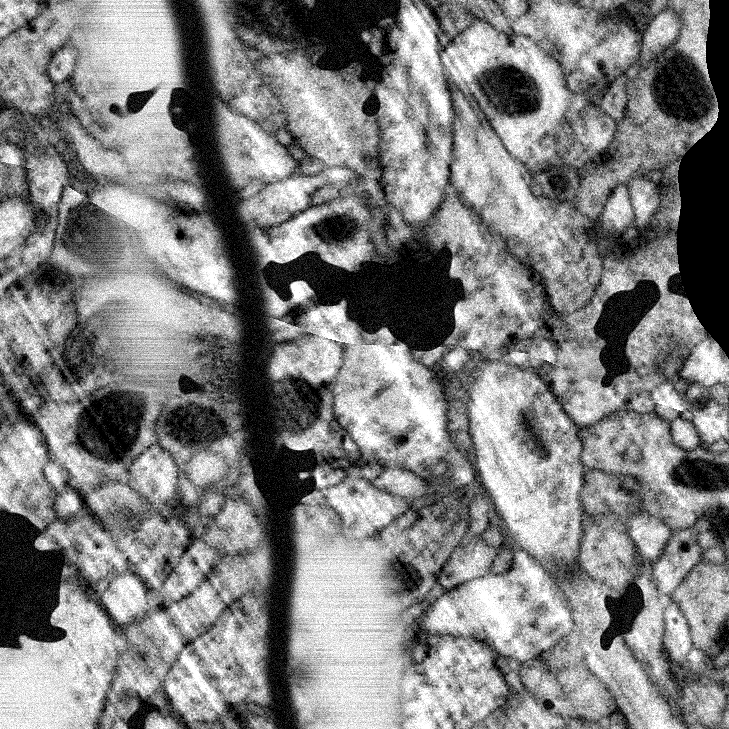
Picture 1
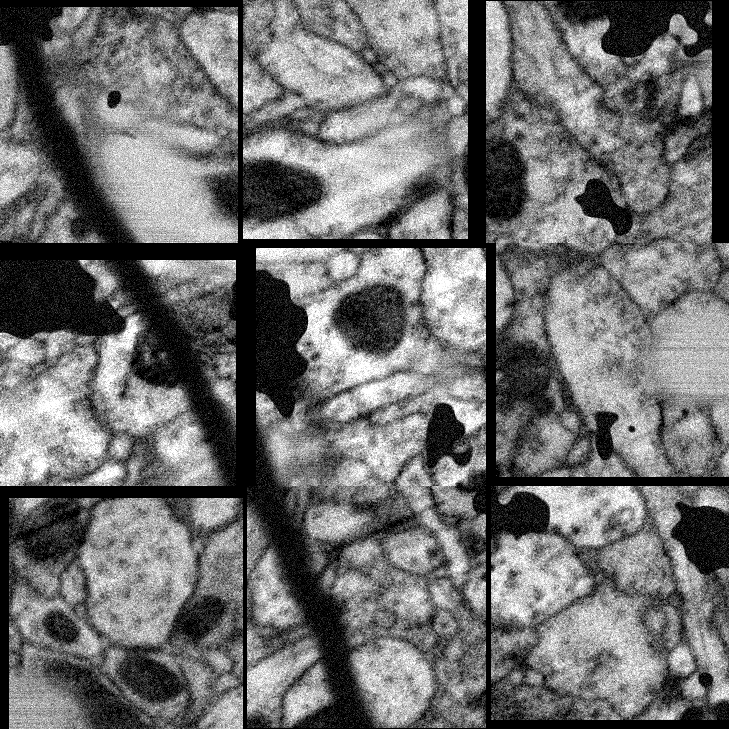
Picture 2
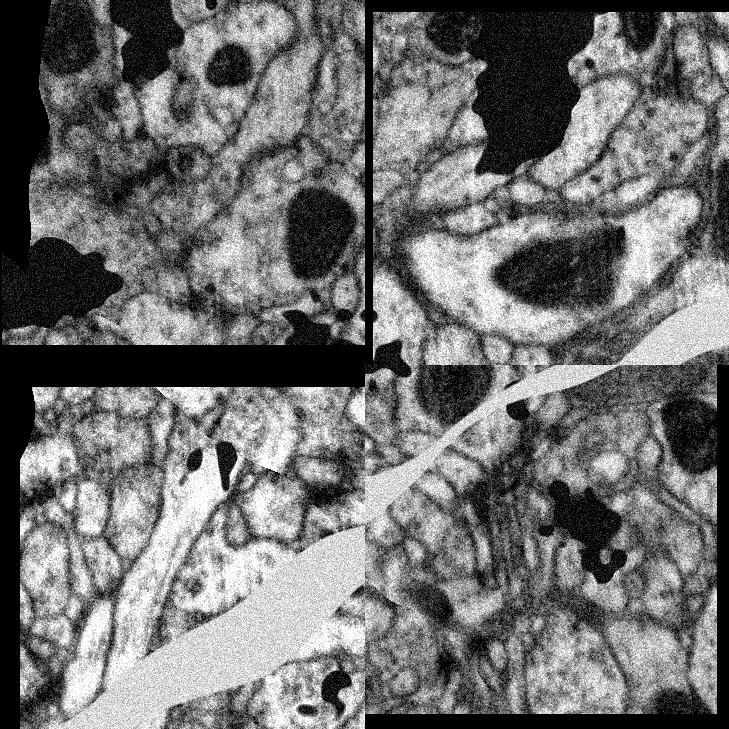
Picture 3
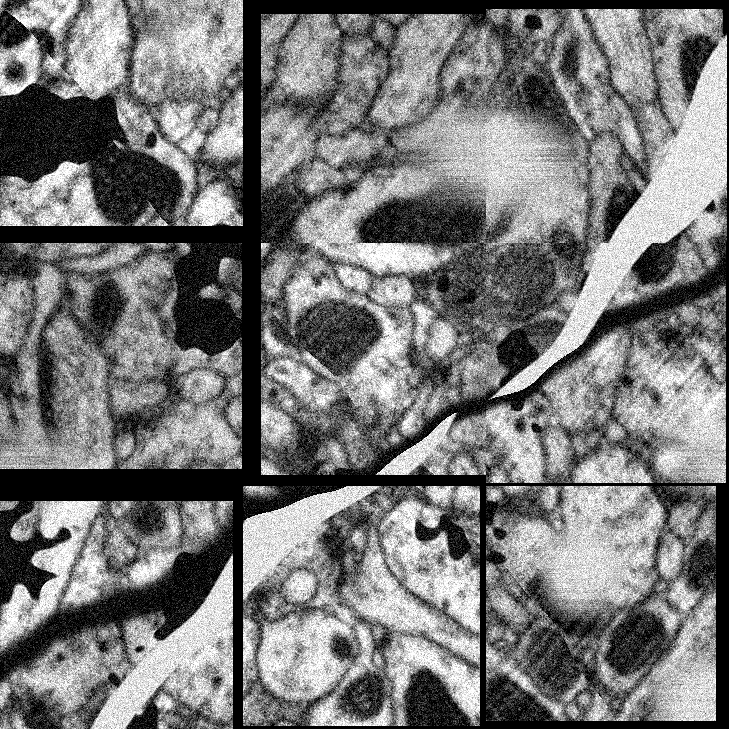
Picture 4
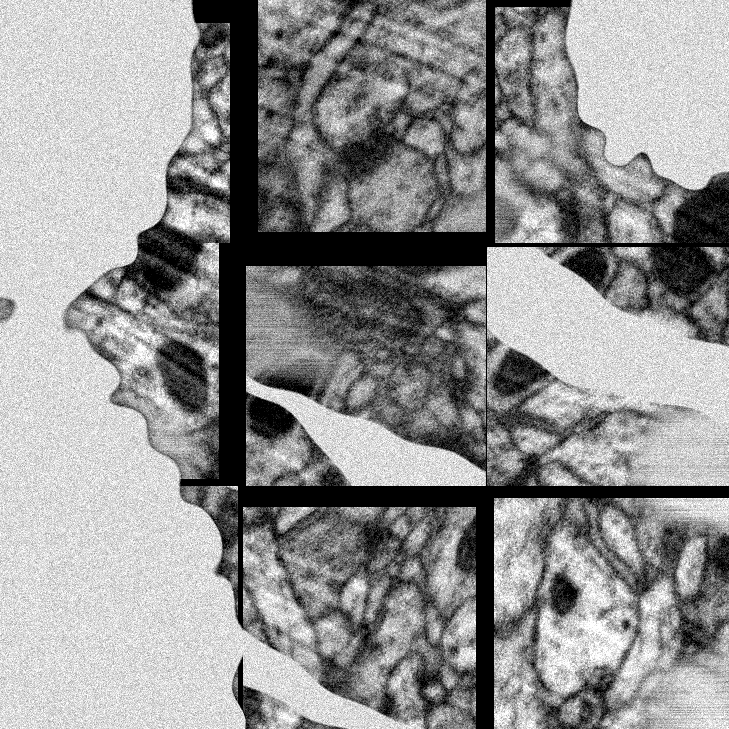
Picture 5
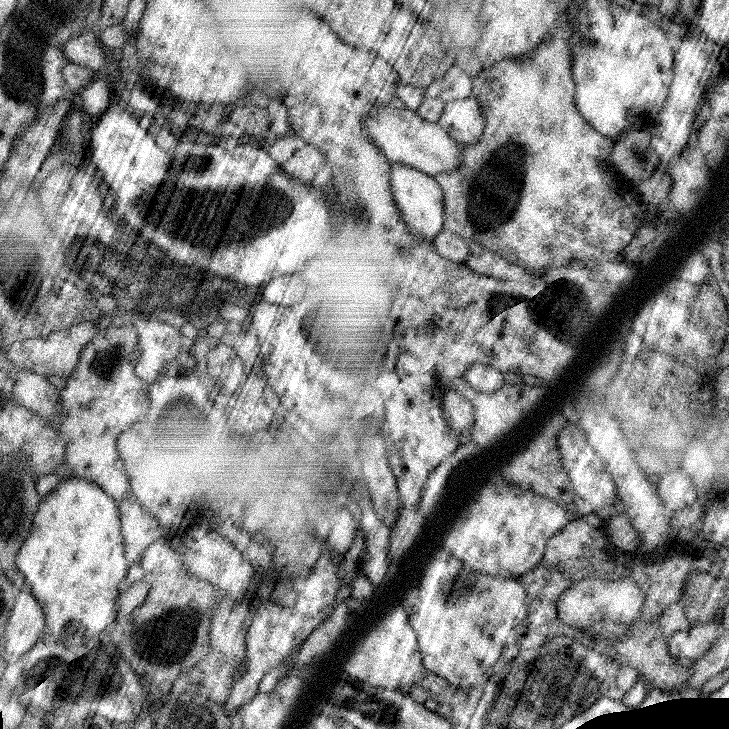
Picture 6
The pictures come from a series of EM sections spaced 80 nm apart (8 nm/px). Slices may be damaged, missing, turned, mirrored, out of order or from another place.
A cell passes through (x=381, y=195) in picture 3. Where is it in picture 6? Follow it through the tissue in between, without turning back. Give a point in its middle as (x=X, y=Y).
(x=464, y=119)

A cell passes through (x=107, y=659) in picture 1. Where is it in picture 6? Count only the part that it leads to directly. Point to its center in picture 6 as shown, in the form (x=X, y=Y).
(x=71, y=566)

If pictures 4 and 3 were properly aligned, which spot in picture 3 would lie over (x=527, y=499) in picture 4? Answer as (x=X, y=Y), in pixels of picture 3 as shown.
(x=662, y=613)

